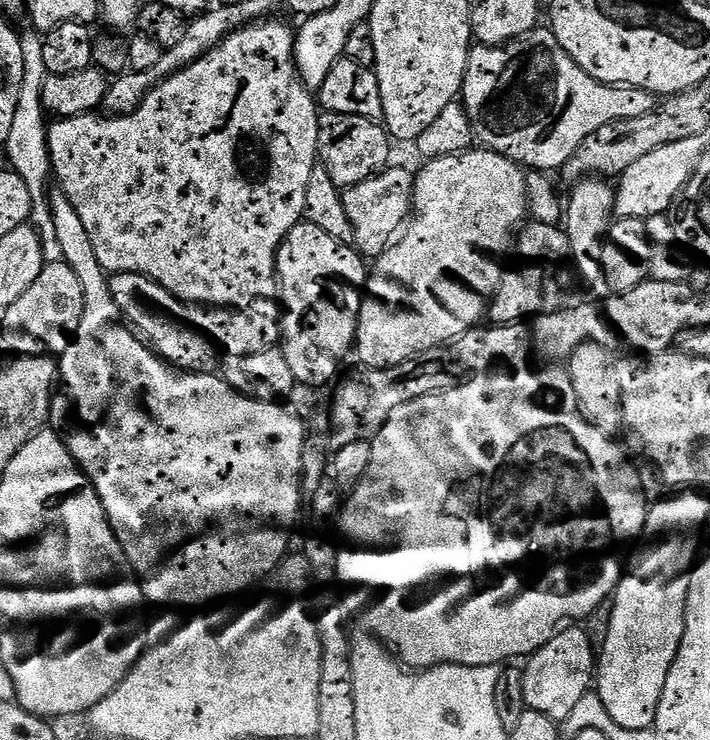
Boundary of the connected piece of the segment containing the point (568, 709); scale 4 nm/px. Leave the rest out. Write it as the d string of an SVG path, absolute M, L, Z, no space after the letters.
M568 626L557 631L537 652L527 657L522 671L522 694L526 694L526 706L538 714L557 722L566 722L574 711L574 705L587 692L593 691L598 667L598 652L592 649L592 640L580 626Z

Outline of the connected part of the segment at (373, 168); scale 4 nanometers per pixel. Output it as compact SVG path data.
M321 111L318 126L318 164L334 178L341 190L353 188L358 182L376 176L389 167L394 141L383 123L370 118L358 118L358 114L338 114Z

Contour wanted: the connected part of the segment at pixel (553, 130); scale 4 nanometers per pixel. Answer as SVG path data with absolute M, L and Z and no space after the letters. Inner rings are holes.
M537 26L504 44L477 43L473 47L466 62L462 103L472 123L475 139L479 143L481 140L487 151L508 156L525 170L552 174L555 168L556 171L563 169L574 150L578 150L594 130L602 130L602 126L610 126L610 122L622 118L650 114L650 110L658 106L658 97L655 92L634 86L603 84L598 82L598 78L590 78L590 74L586 74L586 70L582 70L566 50L562 50L551 27Z

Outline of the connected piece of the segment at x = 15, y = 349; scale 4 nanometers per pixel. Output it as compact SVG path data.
M64 259L45 263L42 274L10 307L3 309L2 316L4 344L9 353L59 357L71 344L84 317L82 282Z

